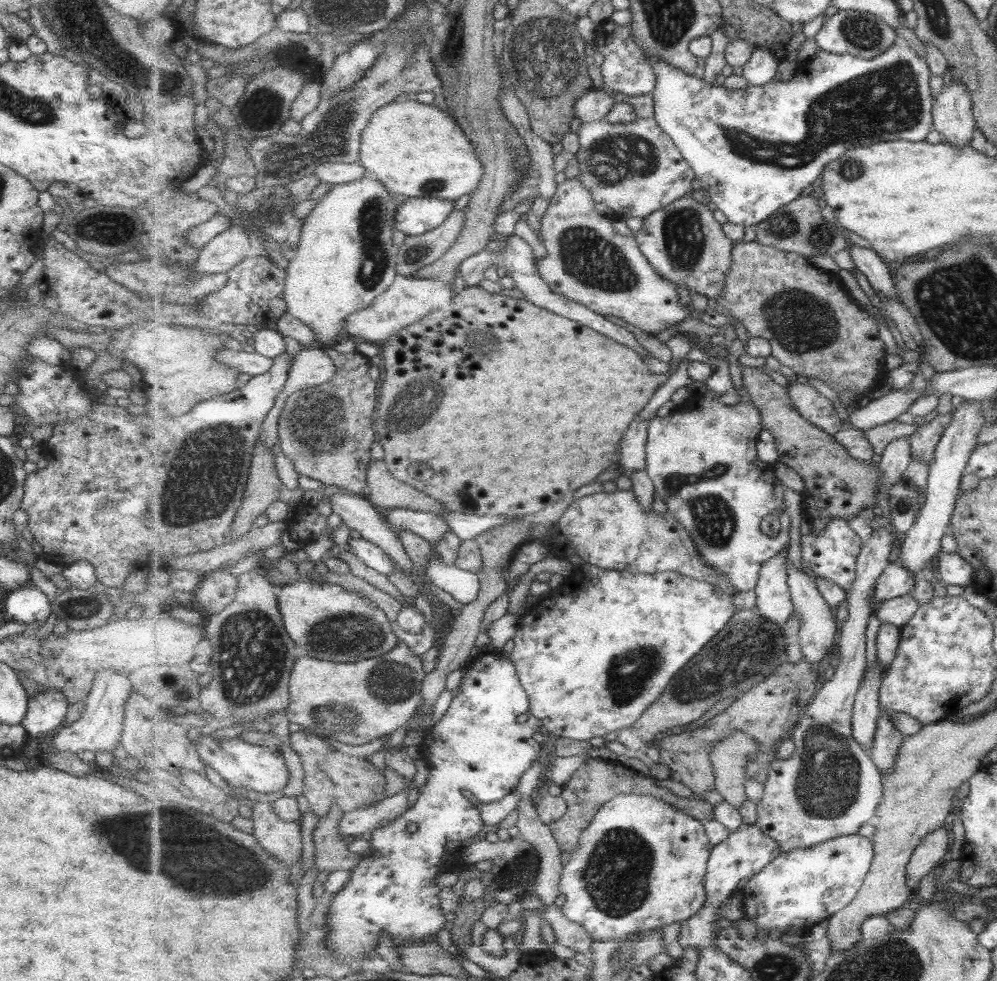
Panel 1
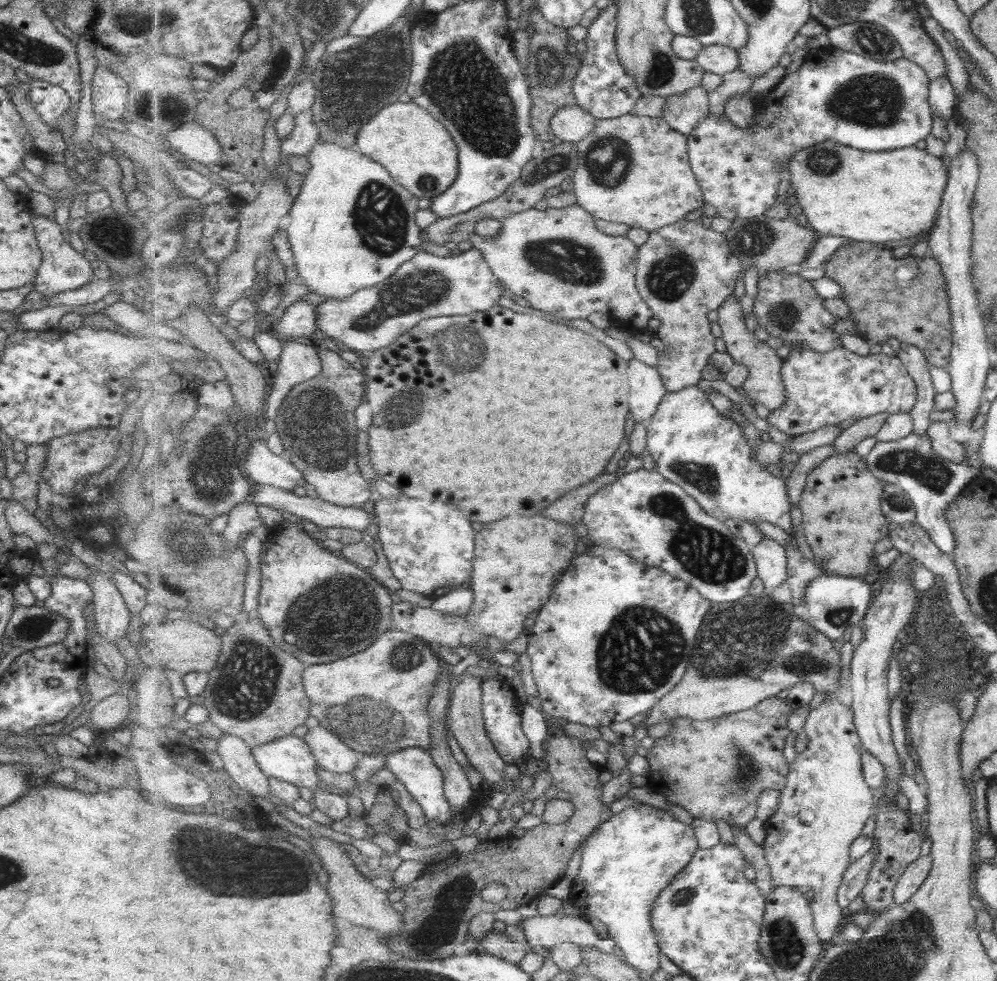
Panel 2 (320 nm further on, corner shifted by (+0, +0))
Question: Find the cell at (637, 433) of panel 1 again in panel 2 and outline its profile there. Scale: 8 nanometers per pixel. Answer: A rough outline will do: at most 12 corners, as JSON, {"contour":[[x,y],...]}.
{"contour":[[629,361],[630,414],[647,424],[668,390],[660,372]]}

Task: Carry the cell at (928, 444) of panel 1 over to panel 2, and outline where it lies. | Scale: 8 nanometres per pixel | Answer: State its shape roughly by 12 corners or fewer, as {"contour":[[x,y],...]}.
{"contour":[[926,434],[876,441],[869,471],[901,487],[915,522],[951,556],[944,510],[980,476]]}

